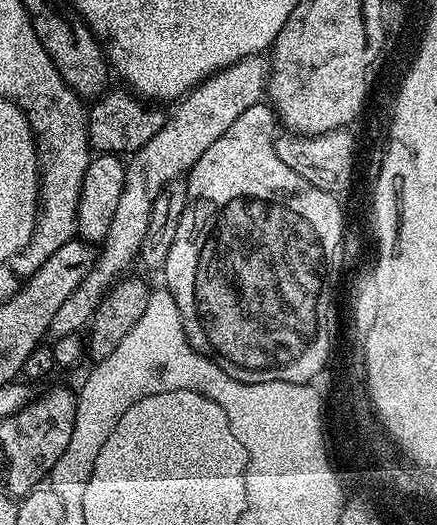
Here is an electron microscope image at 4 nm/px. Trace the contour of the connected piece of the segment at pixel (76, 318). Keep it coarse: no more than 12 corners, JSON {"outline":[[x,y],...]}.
{"outline":[[243,57],[179,98],[127,158],[95,265],[58,307],[53,338],[89,328],[139,258],[154,199],[246,107],[269,62]]}

